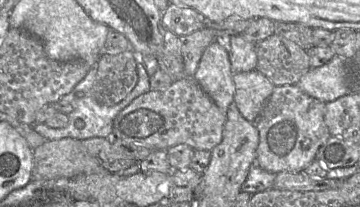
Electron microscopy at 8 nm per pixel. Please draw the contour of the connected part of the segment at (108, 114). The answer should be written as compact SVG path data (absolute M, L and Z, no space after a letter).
M139 61L137 63L138 81L134 89L121 102L114 106L105 106L99 104L93 94L93 84L96 78L97 66L96 64L89 70L86 76L66 95L63 95L59 102L61 104L70 103L73 107L69 114L69 123L64 128L50 128L45 123L34 123L32 128L43 136L47 141L59 140L62 138L73 138L77 140L85 140L93 137L111 138L113 132L113 122L116 116L127 107L135 98L151 90L150 76L147 73L144 65Z

